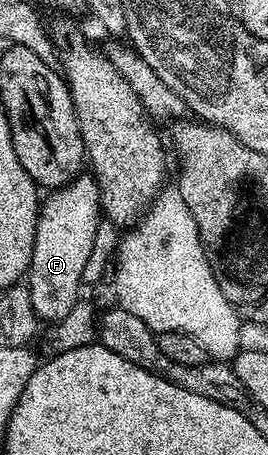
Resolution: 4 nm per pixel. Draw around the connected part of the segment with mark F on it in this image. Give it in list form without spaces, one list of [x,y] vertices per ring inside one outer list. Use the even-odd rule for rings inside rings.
[[[83,172],[66,186],[51,189],[38,212],[32,260],[28,271],[28,289],[32,308],[43,323],[64,320],[79,302],[78,286],[83,285],[84,266],[92,256],[98,224],[103,221],[102,197],[98,181]],[[30,278],[30,282],[29,282]]]

